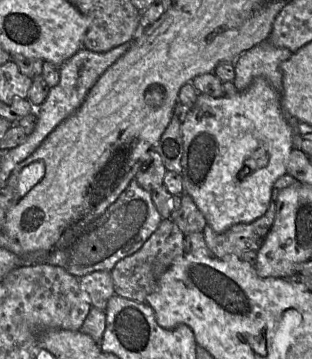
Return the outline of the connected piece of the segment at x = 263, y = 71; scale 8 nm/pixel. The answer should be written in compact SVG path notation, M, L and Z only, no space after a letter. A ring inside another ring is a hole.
M264 41L234 60L235 78L232 83L238 90L245 91L255 78L263 77L279 93L282 100L281 64L291 55L290 50Z

